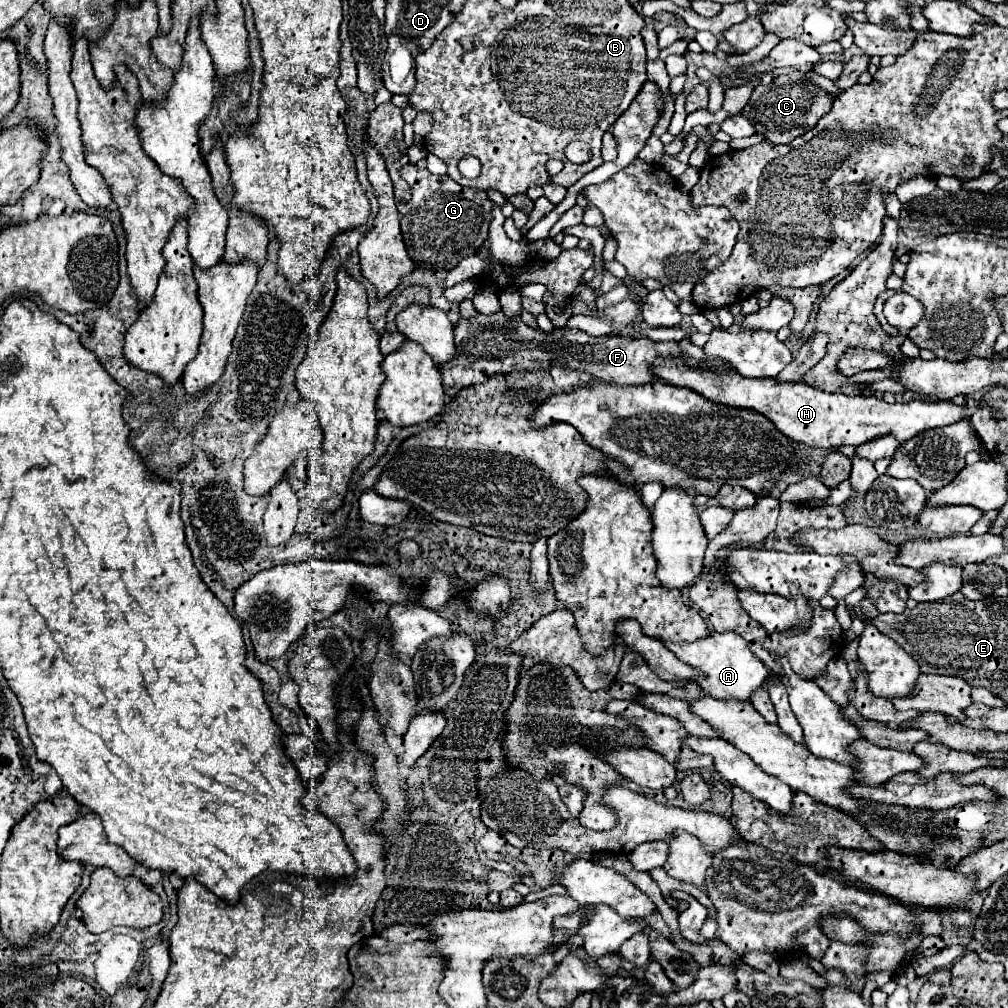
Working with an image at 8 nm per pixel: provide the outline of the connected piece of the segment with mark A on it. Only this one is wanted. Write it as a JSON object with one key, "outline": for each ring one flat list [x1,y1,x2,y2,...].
{"outline":[[710,632,704,638,698,638,694,642,664,642,664,646,674,652,682,662,700,668,706,676,700,678,698,682,706,692,712,692,712,696,718,696,720,700,726,698,738,698,738,700,748,700,750,692,756,688,762,688,764,678,768,676,768,668,756,660,756,656,748,650,746,642,736,636,736,632]]}

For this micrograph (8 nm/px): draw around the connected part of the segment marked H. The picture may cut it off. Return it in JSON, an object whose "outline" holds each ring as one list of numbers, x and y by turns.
{"outline":[[658,356,652,364,652,374,664,380,666,384,694,390,716,404,754,410,772,420,774,426,790,440,824,450,842,444,860,446,864,442,874,440,876,436,886,434,892,434,900,442,906,442,928,428,948,426,952,422,964,420,966,414,964,406,956,406,952,402,912,400,906,404,888,404,874,396,846,396,840,392,828,394,824,390,808,386,806,382,778,382,776,378,744,378,732,364,720,358,710,358,708,362,692,362,690,358,686,360]]}

